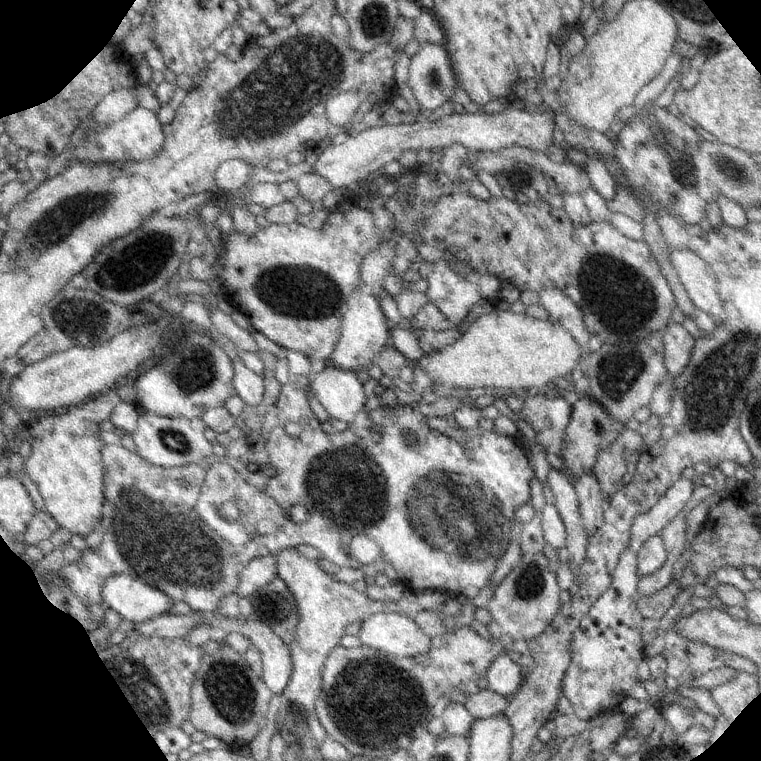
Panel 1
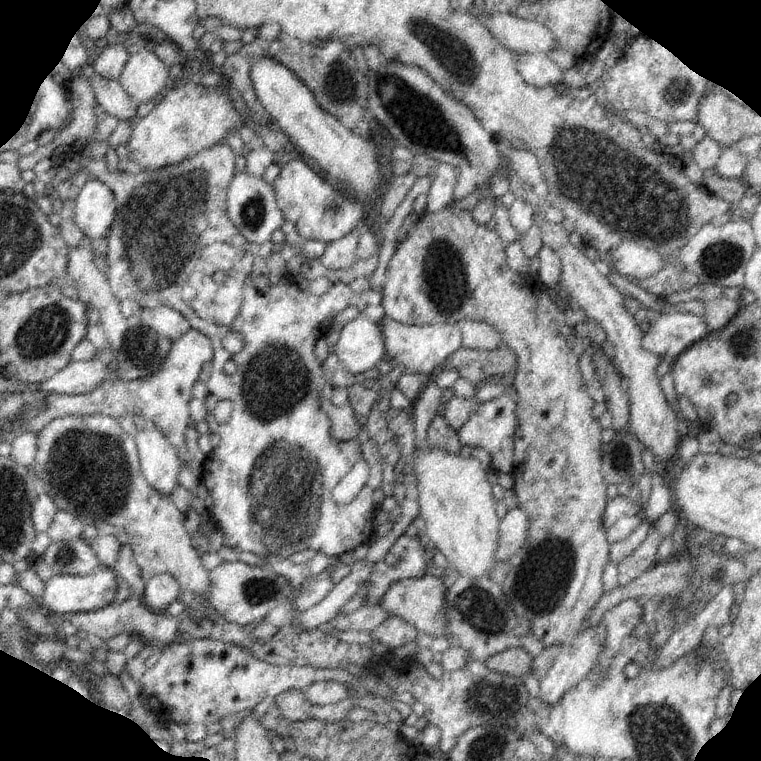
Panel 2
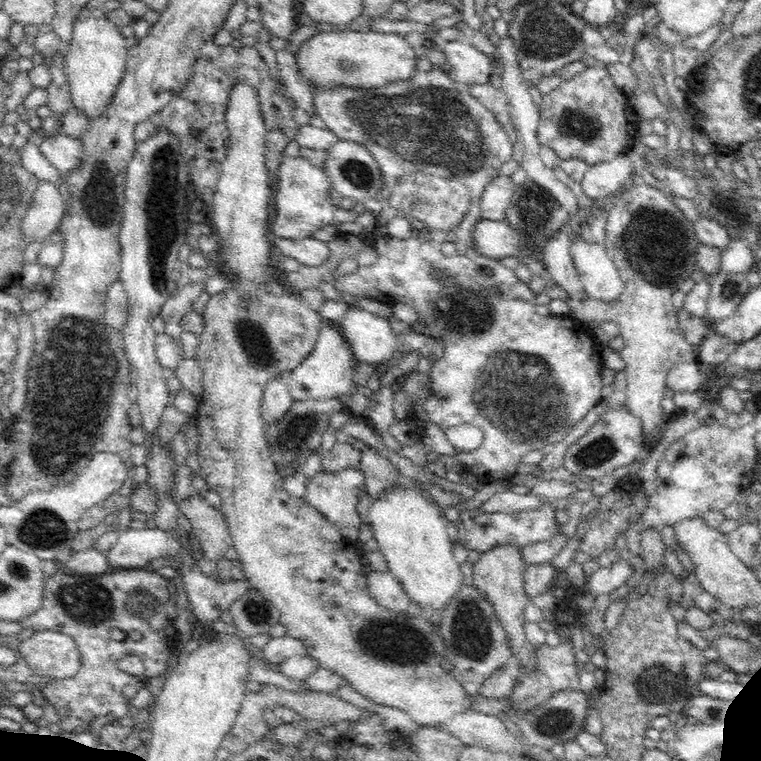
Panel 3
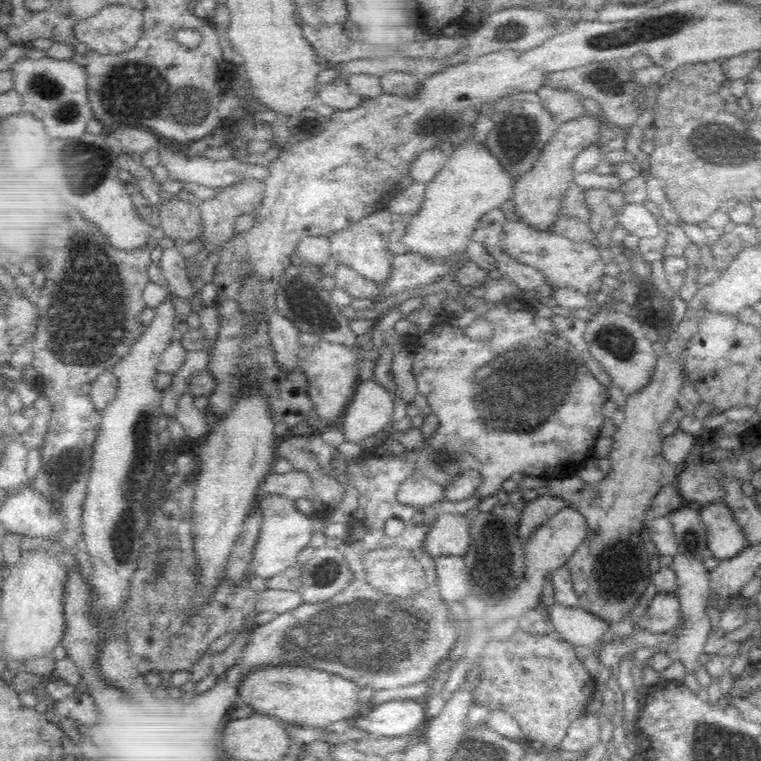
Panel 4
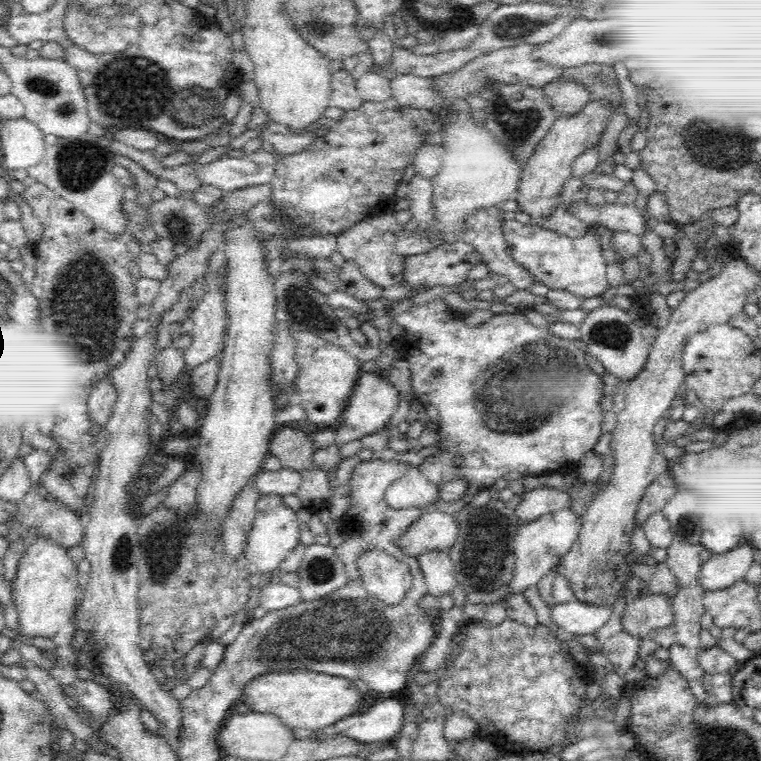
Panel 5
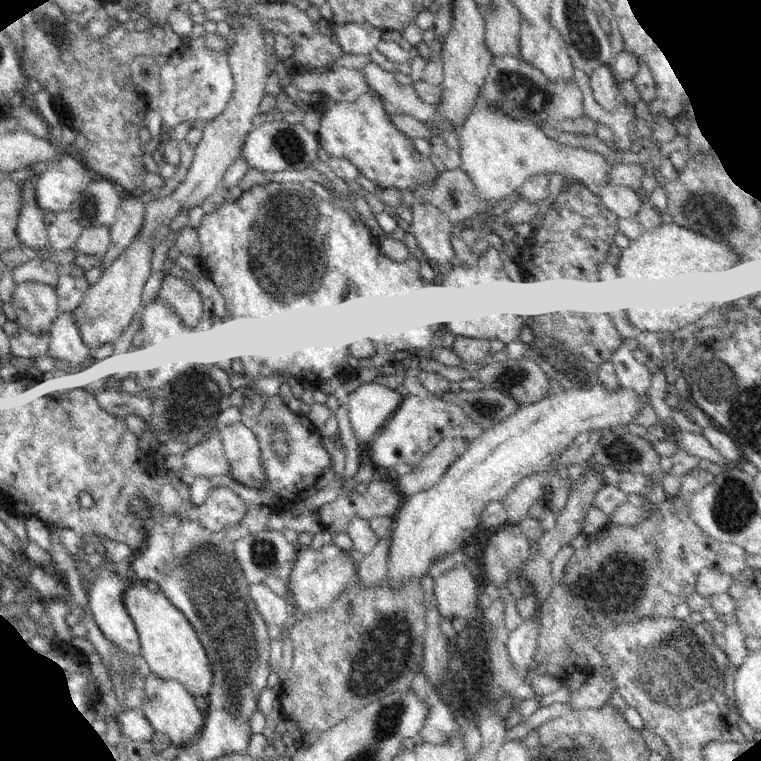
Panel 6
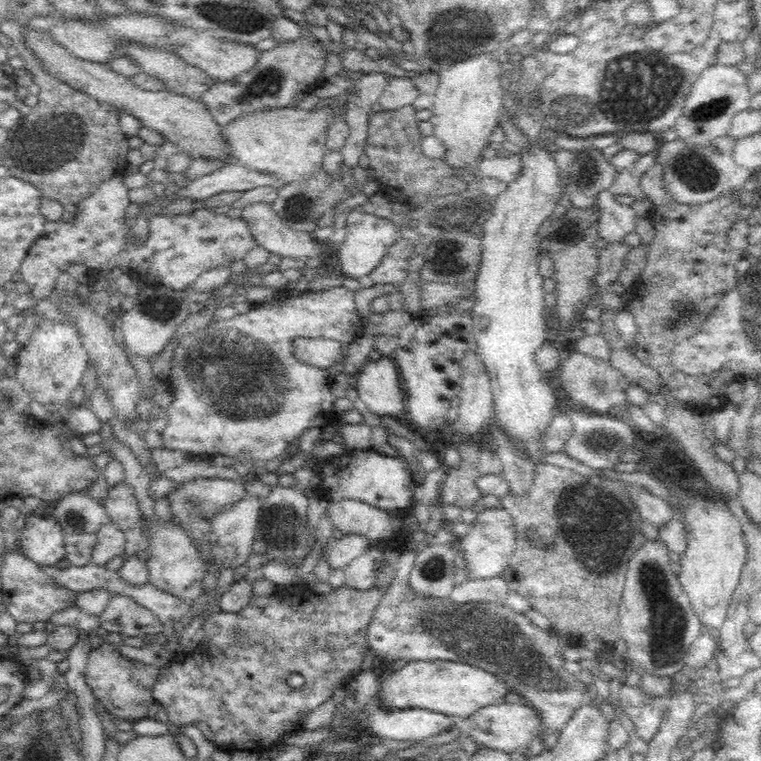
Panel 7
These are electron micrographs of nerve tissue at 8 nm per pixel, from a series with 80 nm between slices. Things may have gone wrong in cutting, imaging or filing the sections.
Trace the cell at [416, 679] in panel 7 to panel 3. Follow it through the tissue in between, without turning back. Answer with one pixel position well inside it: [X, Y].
[331, 60]

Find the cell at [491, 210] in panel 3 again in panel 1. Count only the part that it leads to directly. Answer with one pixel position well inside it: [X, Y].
[260, 571]

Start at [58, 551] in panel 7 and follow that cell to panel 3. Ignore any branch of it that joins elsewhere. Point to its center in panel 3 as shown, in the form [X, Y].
[760, 307]

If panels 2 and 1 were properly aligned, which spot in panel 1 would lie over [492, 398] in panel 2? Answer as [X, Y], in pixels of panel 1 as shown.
[432, 281]

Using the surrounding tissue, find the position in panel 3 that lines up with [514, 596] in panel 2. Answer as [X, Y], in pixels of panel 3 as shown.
[440, 629]

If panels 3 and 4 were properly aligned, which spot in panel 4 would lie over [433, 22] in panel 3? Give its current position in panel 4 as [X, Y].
[357, 745]

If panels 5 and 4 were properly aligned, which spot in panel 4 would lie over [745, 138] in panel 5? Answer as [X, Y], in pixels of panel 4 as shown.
[747, 136]

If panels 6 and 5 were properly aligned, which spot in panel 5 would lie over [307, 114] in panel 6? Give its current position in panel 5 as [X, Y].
[623, 291]

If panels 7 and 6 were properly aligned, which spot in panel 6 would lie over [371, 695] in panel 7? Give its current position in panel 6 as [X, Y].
[121, 575]

